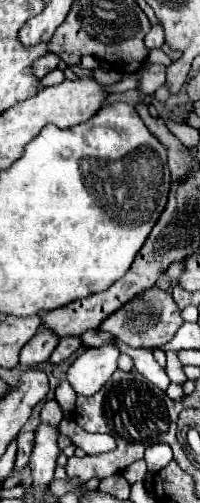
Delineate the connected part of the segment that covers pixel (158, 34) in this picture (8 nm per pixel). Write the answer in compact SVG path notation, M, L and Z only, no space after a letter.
M160 22L152 24L150 32L146 34L146 46L152 50L152 48L160 48L164 44L164 28Z

